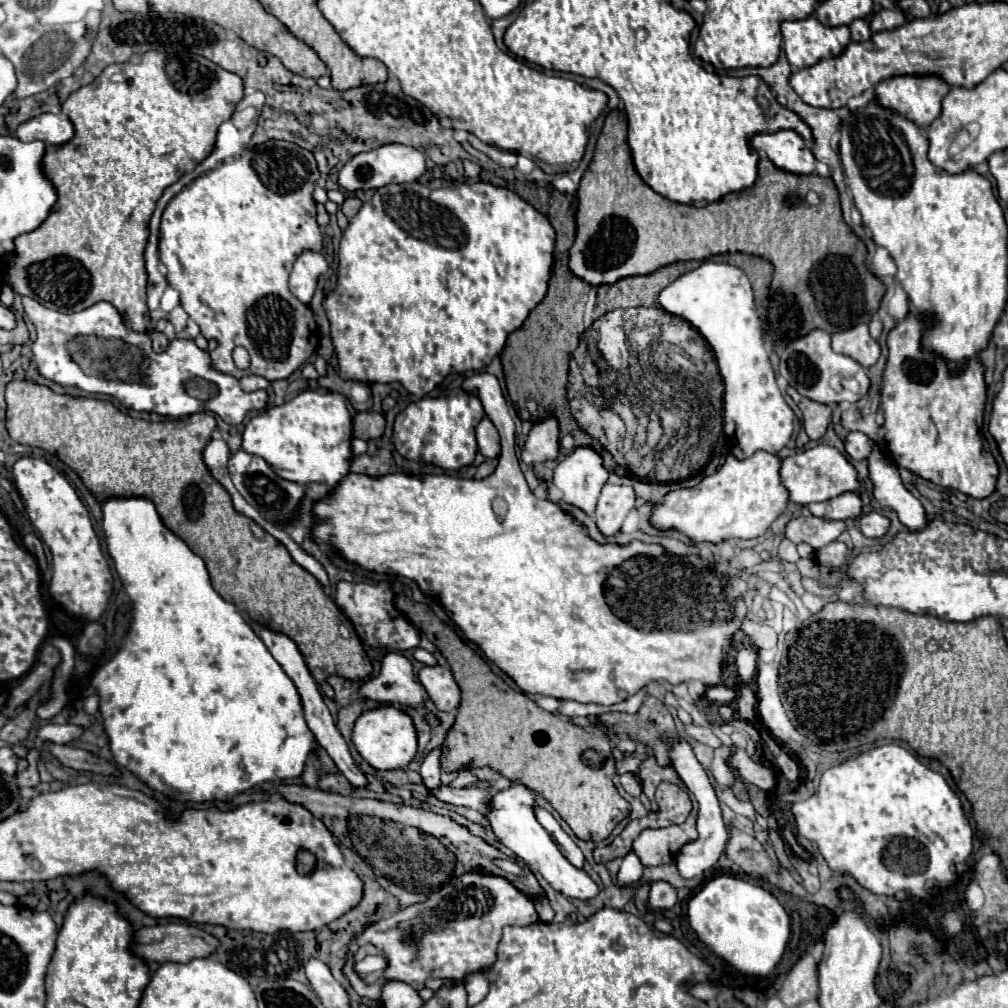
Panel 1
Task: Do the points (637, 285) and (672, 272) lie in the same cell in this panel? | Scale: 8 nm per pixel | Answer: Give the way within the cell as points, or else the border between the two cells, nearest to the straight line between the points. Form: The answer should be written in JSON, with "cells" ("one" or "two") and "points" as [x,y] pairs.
{"cells":"one","points":[[654,281]]}

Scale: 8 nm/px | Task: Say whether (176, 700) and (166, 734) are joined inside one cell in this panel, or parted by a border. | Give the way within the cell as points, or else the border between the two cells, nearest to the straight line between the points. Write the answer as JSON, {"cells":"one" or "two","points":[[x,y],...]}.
{"cells":"one","points":[[172,717]]}

